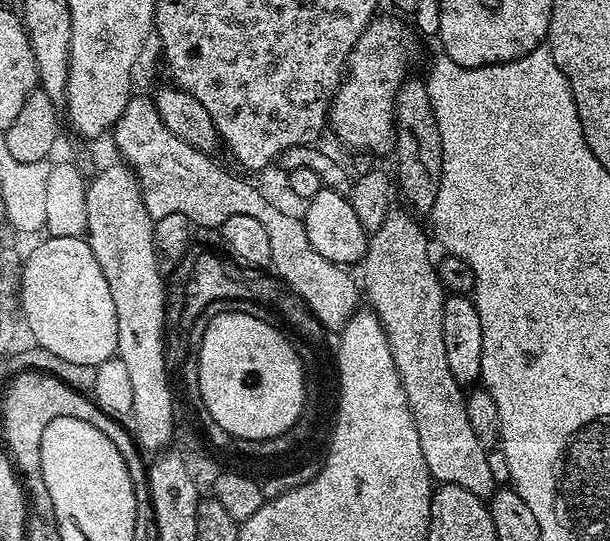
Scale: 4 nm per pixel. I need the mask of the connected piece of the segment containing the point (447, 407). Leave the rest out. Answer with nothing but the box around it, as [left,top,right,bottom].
[360,208,496,500]

